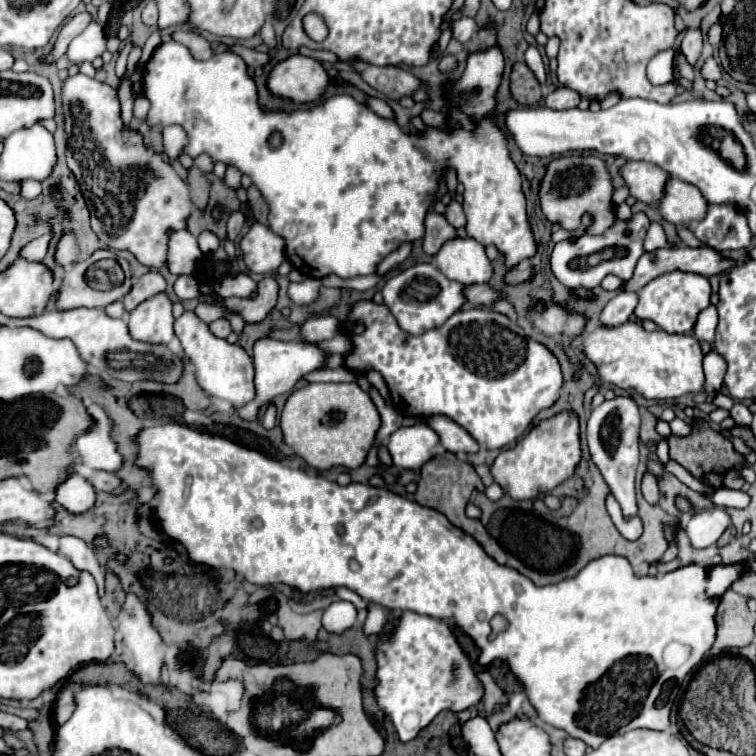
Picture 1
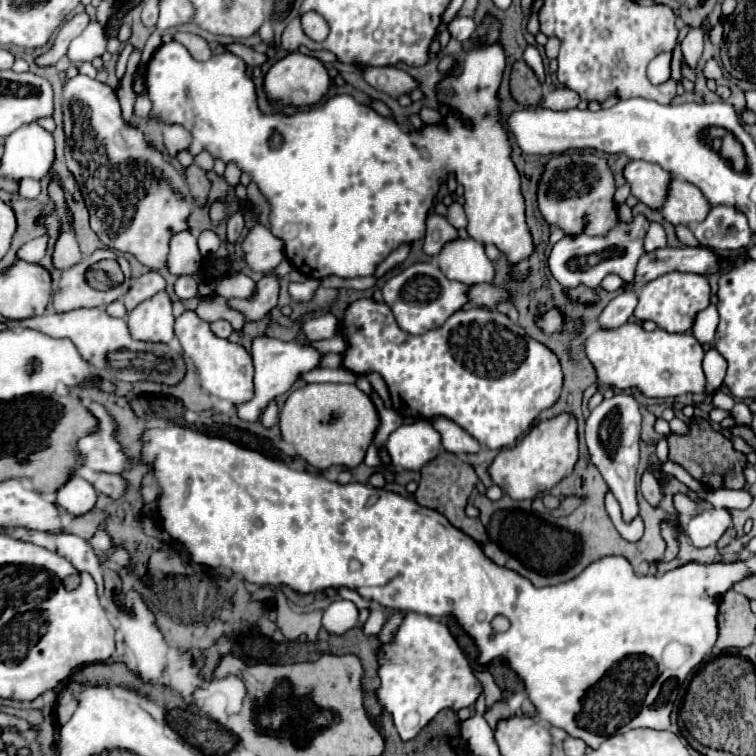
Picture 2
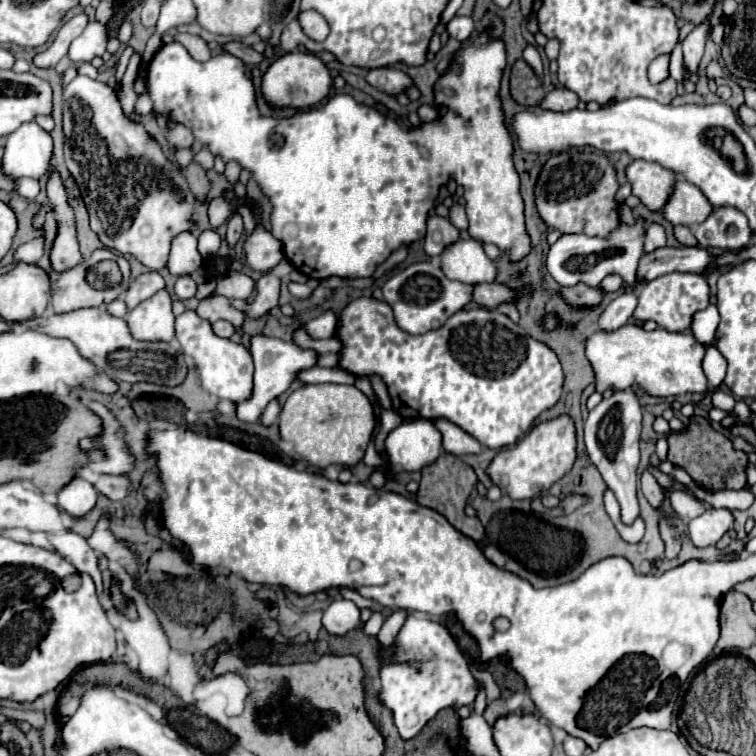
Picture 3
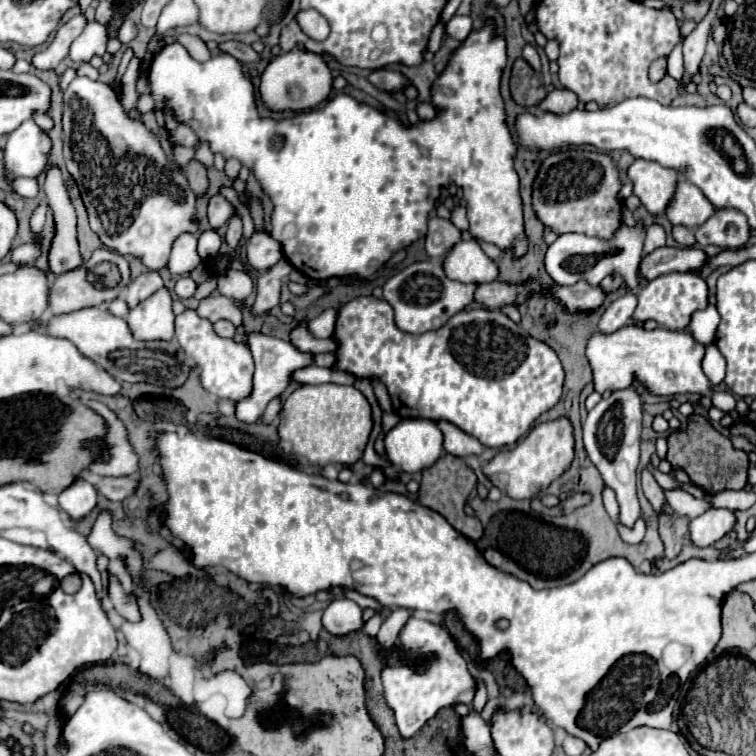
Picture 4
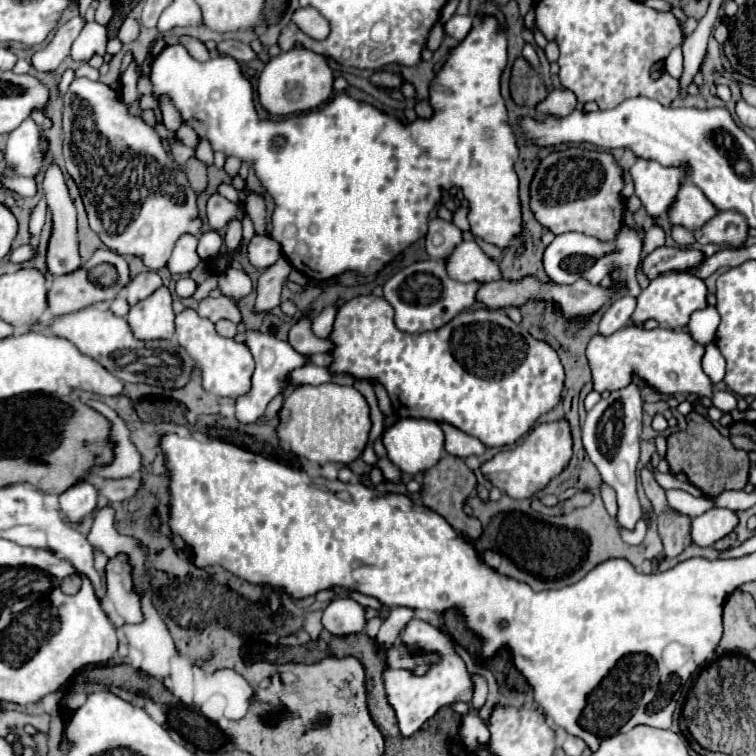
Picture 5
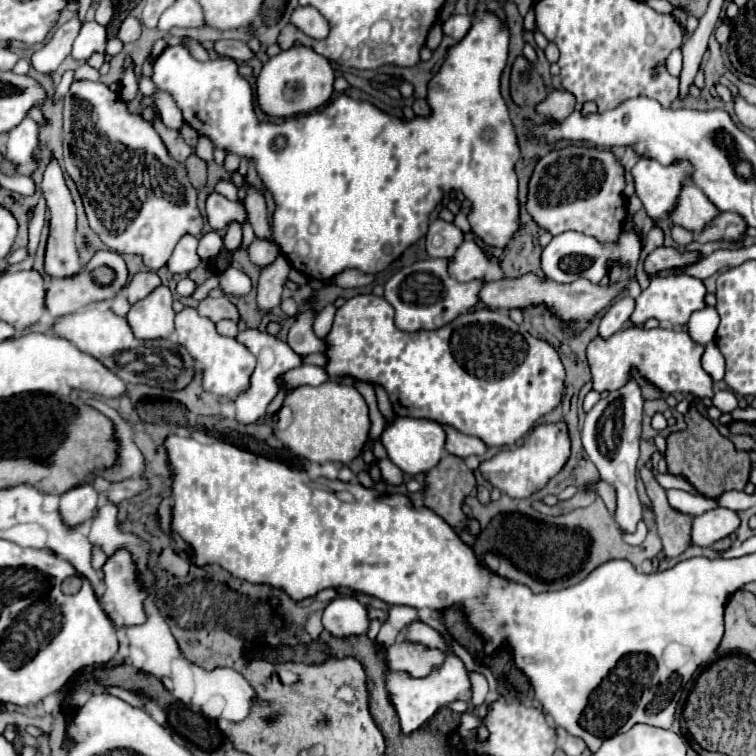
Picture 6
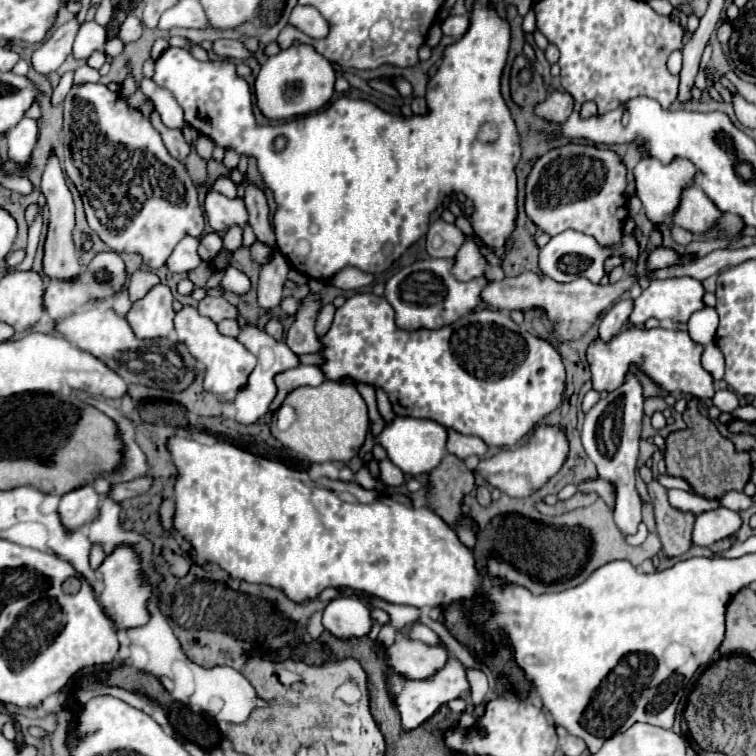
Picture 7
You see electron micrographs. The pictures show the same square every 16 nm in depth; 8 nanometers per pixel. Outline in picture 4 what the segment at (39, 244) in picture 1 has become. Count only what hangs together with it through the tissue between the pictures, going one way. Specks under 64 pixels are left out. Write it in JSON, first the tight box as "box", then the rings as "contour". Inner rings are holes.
{"box":[12,242,40,264],"contour":[[[28,242],[28,244],[18,246],[18,248],[12,250],[12,262],[16,262],[16,264],[20,264],[20,262],[32,262],[32,260],[38,258],[38,254],[40,254],[38,244]]]}

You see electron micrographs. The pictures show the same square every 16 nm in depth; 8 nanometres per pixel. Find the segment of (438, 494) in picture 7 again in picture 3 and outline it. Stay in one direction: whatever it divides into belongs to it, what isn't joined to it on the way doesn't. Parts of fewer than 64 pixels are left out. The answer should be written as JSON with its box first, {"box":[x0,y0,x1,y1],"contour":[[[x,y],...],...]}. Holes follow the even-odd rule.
{"box":[418,454,484,540],"contour":[[[442,454],[432,466],[422,470],[422,480],[420,480],[420,488],[418,488],[418,504],[432,508],[436,512],[440,512],[456,530],[460,530],[462,534],[466,534],[472,540],[480,540],[480,536],[484,536],[484,528],[480,524],[478,518],[470,518],[464,514],[464,506],[466,500],[470,496],[470,492],[476,488],[478,478],[474,474],[474,470],[462,462],[462,458],[452,456],[452,454]]]}

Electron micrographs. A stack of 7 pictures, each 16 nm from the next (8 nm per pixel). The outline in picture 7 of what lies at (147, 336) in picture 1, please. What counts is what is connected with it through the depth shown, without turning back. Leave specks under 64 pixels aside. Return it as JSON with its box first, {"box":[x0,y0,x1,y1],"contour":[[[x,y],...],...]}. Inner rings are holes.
{"box":[128,284,174,338],"contour":[[[156,284],[148,294],[136,300],[128,312],[128,322],[140,338],[166,338],[174,330],[172,292],[164,284]]]}

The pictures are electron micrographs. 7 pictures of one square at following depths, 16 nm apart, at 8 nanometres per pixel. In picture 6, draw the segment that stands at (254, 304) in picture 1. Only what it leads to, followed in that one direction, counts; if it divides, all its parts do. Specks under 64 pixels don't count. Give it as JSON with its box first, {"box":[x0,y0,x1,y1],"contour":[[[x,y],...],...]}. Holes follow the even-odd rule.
{"box":[258,256,290,310],"contour":[[[276,256],[276,260],[262,268],[260,280],[258,280],[258,308],[270,310],[280,304],[282,300],[282,286],[288,278],[290,264],[284,256]]]}

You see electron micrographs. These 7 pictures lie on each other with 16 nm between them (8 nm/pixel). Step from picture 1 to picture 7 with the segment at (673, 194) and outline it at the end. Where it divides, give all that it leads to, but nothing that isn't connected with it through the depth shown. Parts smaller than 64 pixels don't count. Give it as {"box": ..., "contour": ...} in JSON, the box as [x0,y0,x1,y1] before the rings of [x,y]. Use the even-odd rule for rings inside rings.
{"box":[672,186,722,234],"contour":[[[692,186],[684,190],[680,208],[672,222],[676,226],[684,226],[692,234],[706,234],[718,226],[720,218],[722,212],[716,208],[716,204],[712,204],[712,200],[708,200],[704,190],[700,186]]]}

